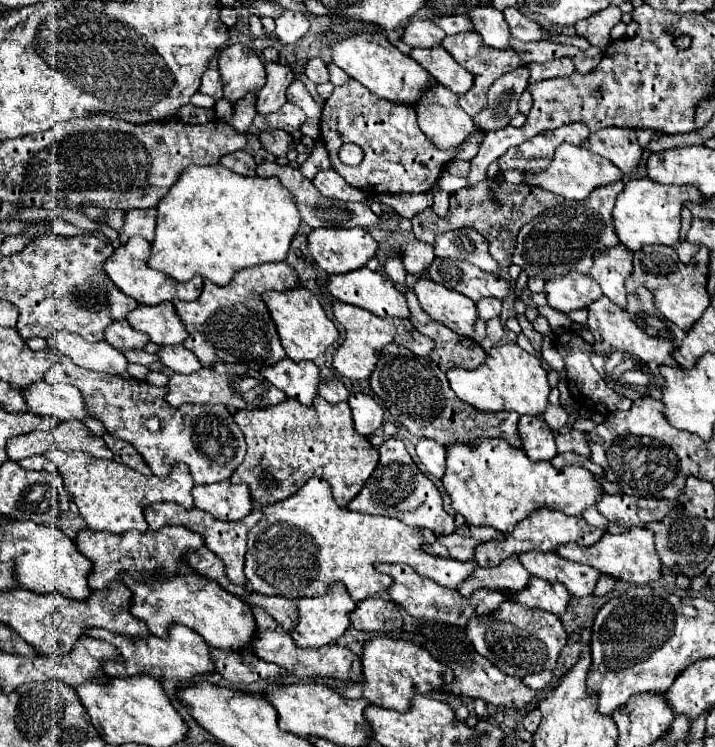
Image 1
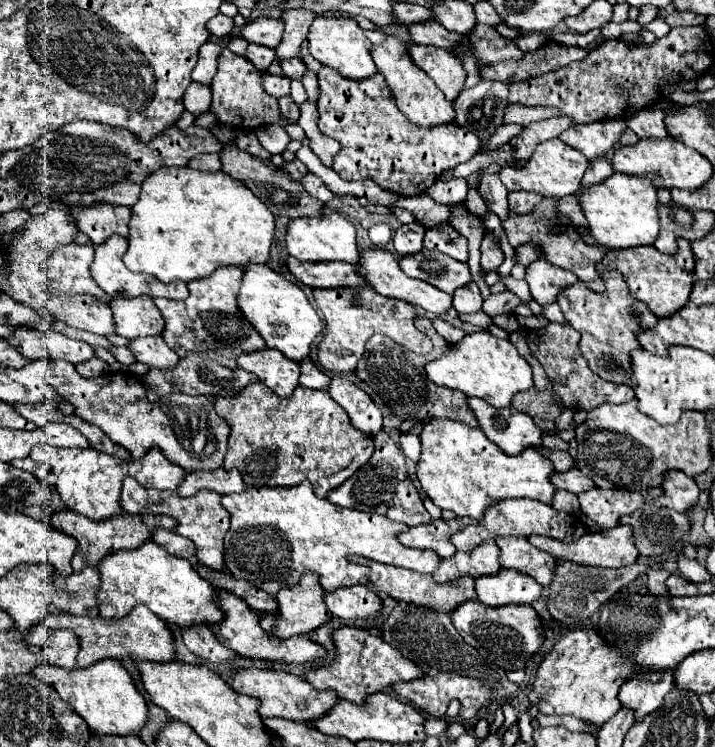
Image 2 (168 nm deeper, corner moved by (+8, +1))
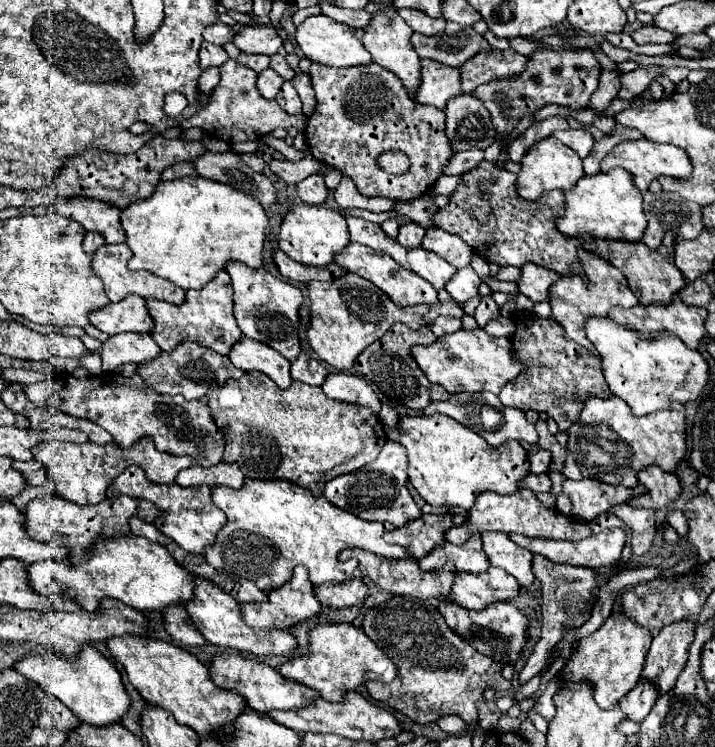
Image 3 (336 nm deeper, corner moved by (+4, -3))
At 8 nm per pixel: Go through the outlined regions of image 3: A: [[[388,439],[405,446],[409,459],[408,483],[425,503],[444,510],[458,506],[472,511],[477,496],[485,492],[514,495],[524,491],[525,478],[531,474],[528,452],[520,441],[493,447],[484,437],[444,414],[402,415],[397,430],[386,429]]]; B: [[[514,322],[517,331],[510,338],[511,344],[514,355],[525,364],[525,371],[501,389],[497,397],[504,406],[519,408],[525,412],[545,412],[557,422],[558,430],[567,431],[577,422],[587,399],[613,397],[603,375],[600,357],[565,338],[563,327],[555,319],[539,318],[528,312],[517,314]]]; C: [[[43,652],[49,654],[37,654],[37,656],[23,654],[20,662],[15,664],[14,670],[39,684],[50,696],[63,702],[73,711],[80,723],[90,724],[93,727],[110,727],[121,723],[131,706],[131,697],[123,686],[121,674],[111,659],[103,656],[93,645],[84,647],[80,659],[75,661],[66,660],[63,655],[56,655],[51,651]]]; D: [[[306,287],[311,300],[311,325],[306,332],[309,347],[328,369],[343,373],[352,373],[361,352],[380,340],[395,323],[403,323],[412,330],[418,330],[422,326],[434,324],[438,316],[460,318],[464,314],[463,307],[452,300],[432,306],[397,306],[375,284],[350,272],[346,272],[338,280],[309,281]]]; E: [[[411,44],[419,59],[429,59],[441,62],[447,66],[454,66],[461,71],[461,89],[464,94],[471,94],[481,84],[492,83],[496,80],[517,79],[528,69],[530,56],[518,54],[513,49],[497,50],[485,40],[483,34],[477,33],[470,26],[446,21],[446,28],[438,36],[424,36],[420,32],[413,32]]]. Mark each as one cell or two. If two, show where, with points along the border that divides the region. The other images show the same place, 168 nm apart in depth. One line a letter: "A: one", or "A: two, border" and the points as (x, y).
A: one
B: one
C: one
D: one
E: two, border (494, 49), (480, 50), (459, 68)

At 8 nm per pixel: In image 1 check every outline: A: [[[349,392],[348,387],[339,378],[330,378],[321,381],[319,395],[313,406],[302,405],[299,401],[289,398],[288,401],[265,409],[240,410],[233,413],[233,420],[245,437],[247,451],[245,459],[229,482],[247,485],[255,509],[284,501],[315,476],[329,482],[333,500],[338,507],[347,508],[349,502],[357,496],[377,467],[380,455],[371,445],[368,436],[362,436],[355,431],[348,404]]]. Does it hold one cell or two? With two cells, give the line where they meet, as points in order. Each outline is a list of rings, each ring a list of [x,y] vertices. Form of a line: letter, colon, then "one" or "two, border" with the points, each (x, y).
A: two, border (318, 395), (332, 404), (341, 401), (347, 402)

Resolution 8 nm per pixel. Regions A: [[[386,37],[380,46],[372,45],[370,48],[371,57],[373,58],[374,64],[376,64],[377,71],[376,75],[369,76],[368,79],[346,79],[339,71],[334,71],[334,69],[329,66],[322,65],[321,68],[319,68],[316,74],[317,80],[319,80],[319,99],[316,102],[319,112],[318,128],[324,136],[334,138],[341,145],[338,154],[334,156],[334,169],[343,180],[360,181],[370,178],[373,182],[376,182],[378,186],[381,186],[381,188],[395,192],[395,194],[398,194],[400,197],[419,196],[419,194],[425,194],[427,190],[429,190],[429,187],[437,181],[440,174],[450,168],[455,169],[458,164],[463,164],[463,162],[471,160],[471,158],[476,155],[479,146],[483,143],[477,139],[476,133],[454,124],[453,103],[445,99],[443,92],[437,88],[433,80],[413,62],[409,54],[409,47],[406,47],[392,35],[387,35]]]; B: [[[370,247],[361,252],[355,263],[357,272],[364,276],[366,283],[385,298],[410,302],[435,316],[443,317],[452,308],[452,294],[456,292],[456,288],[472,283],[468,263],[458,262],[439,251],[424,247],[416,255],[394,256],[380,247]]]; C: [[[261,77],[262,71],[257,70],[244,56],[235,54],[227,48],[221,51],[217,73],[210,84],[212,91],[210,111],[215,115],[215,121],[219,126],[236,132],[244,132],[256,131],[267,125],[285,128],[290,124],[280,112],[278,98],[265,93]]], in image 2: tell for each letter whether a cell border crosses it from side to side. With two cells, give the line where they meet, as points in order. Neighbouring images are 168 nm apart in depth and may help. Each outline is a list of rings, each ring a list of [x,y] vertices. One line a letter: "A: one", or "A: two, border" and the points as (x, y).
A: two, border (377, 71), (386, 81), (396, 107), (412, 123), (421, 127), (453, 123)
B: two, border (397, 256), (399, 267), (407, 275), (420, 278), (451, 295)
C: one

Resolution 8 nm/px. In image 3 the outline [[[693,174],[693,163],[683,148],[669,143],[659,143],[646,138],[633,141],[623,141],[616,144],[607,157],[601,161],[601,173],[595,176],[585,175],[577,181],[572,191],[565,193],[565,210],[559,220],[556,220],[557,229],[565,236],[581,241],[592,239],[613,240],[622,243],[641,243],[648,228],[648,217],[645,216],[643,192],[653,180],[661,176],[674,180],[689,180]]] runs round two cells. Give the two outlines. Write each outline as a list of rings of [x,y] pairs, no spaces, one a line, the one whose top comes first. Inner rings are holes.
[[[646,138],[633,141],[623,141],[616,144],[607,157],[601,161],[601,172],[607,173],[613,168],[621,167],[634,176],[634,182],[641,193],[648,191],[653,180],[661,176],[674,180],[689,180],[693,174],[693,163],[683,148],[678,148],[669,143],[659,143]]]
[[[616,167],[607,173],[601,172],[595,176],[585,175],[577,181],[572,191],[565,193],[565,210],[559,220],[556,220],[557,229],[565,236],[581,241],[592,239],[613,240],[622,243],[641,243],[648,228],[648,217],[645,216],[643,194],[634,182],[634,176],[624,168]]]

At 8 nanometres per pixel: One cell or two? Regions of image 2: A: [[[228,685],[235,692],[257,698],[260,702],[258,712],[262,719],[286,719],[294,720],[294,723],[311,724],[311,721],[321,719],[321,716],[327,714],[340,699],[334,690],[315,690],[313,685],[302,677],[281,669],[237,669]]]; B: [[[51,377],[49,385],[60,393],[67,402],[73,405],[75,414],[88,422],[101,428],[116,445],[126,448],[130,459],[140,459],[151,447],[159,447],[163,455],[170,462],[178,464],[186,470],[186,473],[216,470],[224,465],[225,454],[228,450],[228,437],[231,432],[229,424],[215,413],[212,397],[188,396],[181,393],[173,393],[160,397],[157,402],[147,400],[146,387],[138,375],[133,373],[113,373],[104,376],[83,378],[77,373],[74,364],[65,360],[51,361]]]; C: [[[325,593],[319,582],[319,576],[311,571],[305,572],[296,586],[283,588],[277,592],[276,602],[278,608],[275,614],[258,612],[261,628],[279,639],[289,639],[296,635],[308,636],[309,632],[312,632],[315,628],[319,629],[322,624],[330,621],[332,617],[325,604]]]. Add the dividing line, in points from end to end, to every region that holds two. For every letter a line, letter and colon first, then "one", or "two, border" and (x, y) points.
A: one
B: one
C: one

